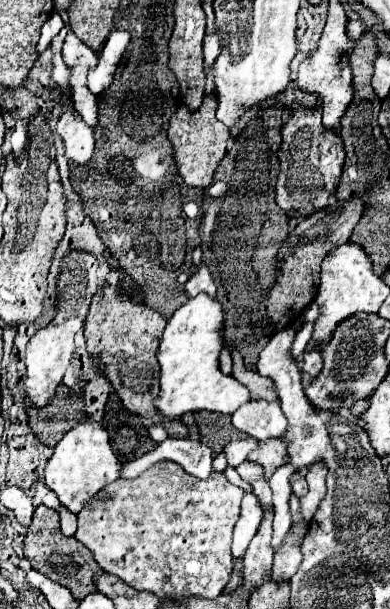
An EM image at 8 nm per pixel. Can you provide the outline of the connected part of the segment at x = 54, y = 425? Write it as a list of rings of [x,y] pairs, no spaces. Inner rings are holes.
[[[64,384],[58,386],[56,398],[46,408],[28,408],[30,428],[38,436],[38,440],[46,446],[56,446],[58,440],[74,426],[86,420],[84,400],[80,394],[72,392]]]

